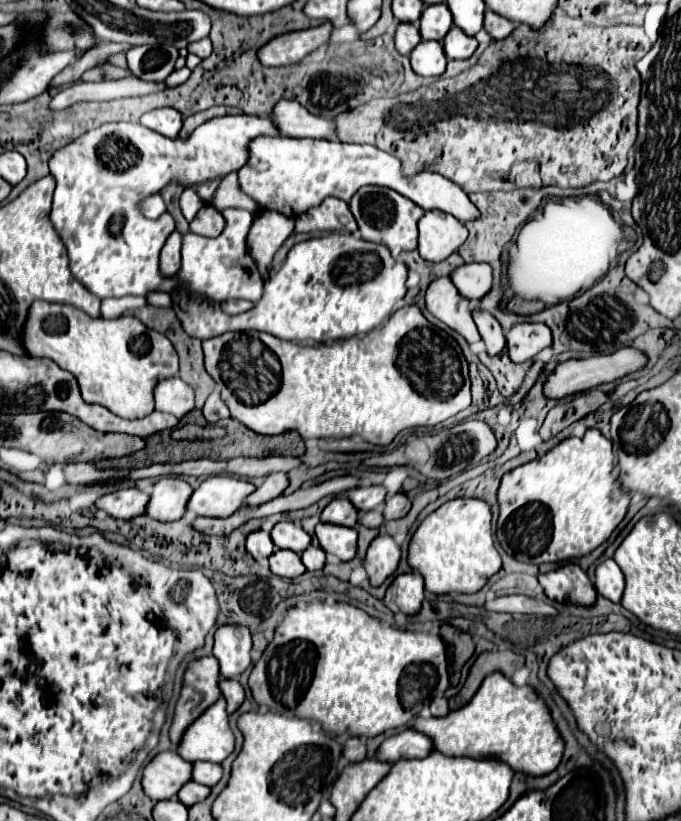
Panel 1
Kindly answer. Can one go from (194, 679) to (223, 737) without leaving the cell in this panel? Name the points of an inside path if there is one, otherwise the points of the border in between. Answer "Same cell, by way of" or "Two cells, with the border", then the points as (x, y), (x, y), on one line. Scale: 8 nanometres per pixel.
Two cells, with the border (188, 729), (196, 719), (200, 718), (200, 715), (204, 714), (204, 711), (208, 710), (208, 707), (214, 705), (220, 697), (223, 697)

